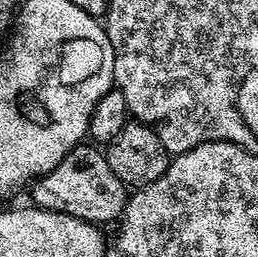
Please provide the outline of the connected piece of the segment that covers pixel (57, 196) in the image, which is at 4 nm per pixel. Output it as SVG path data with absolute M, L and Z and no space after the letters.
M92 144L75 146L54 169L48 171L47 174L39 175L30 186L33 198L31 201L41 210L53 210L59 214L69 214L82 219L84 222L105 224L104 222L113 221L112 223L115 223L123 215L124 204L128 201L130 194L124 182L118 180L118 176L114 176L107 157L101 151L99 154L95 149L99 150Z

